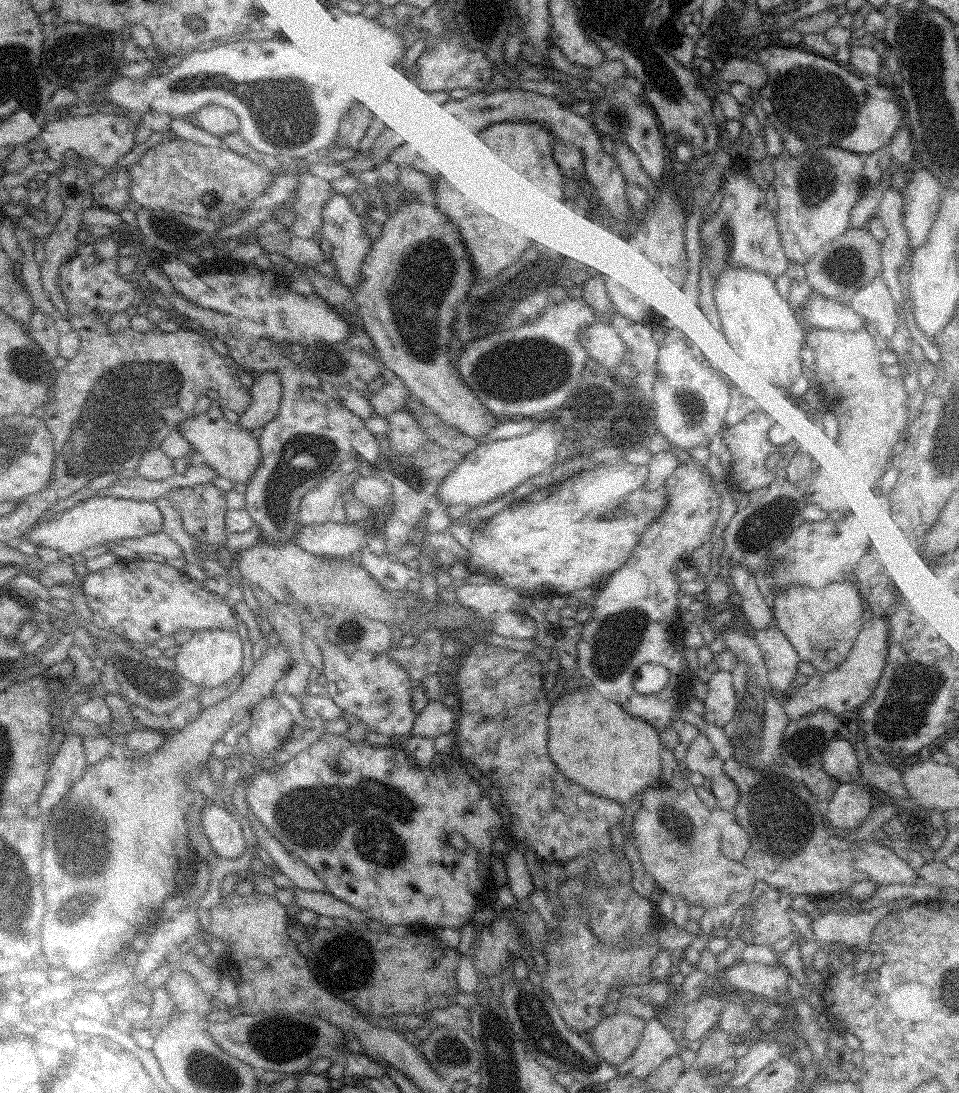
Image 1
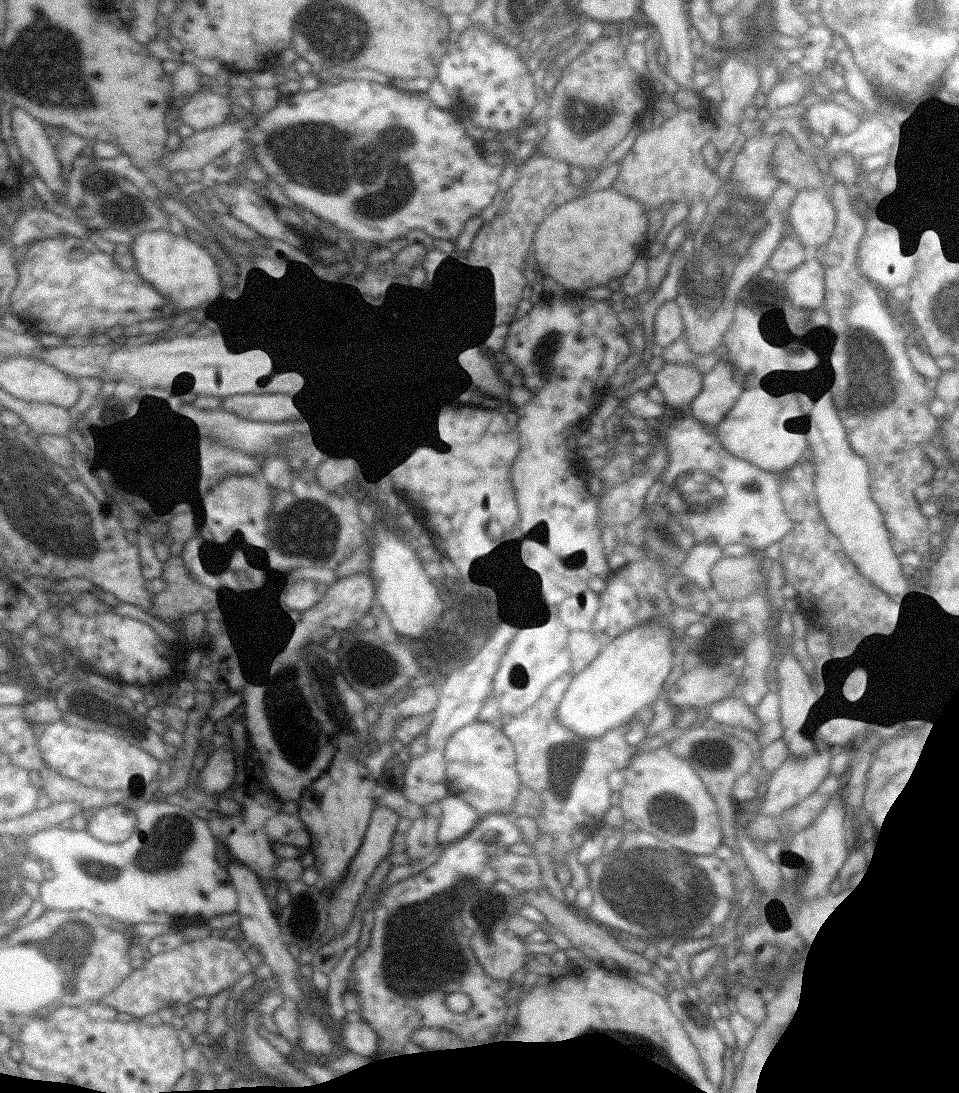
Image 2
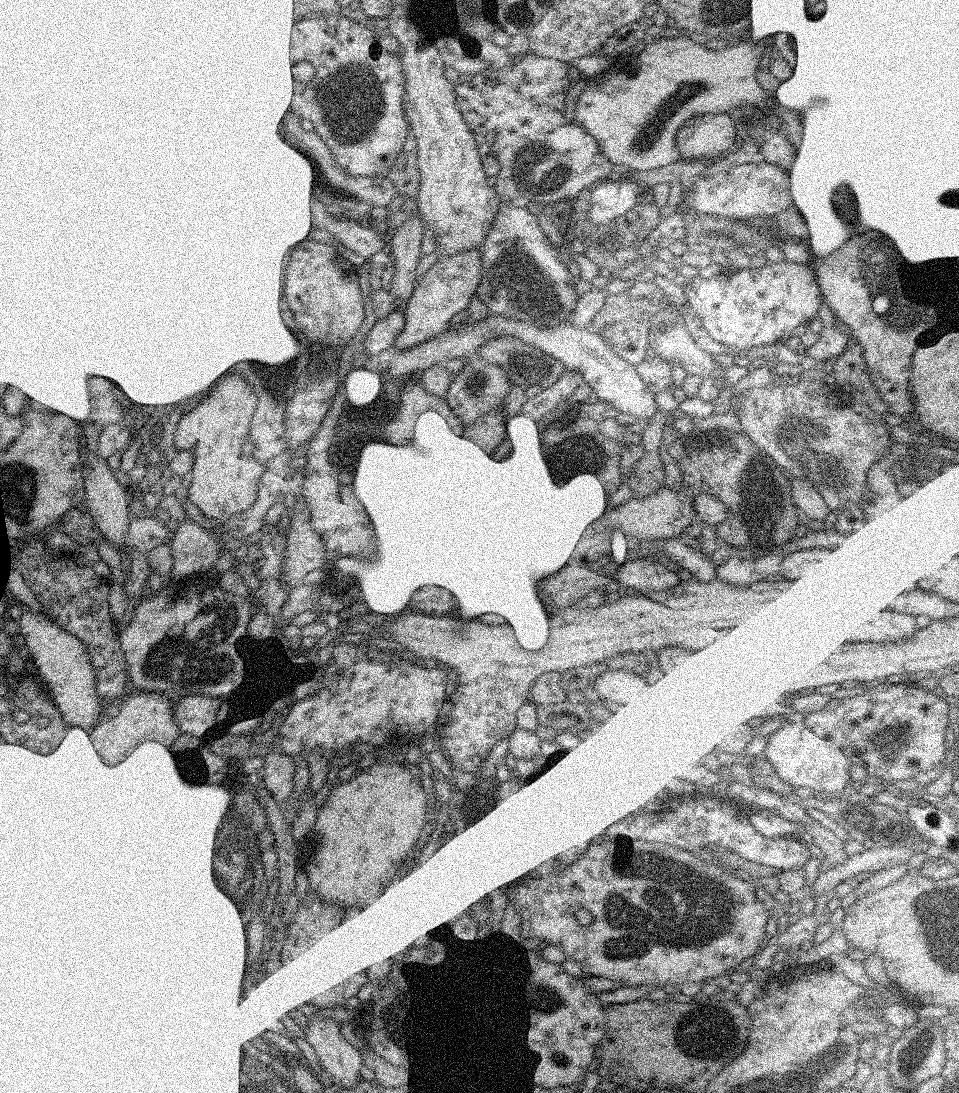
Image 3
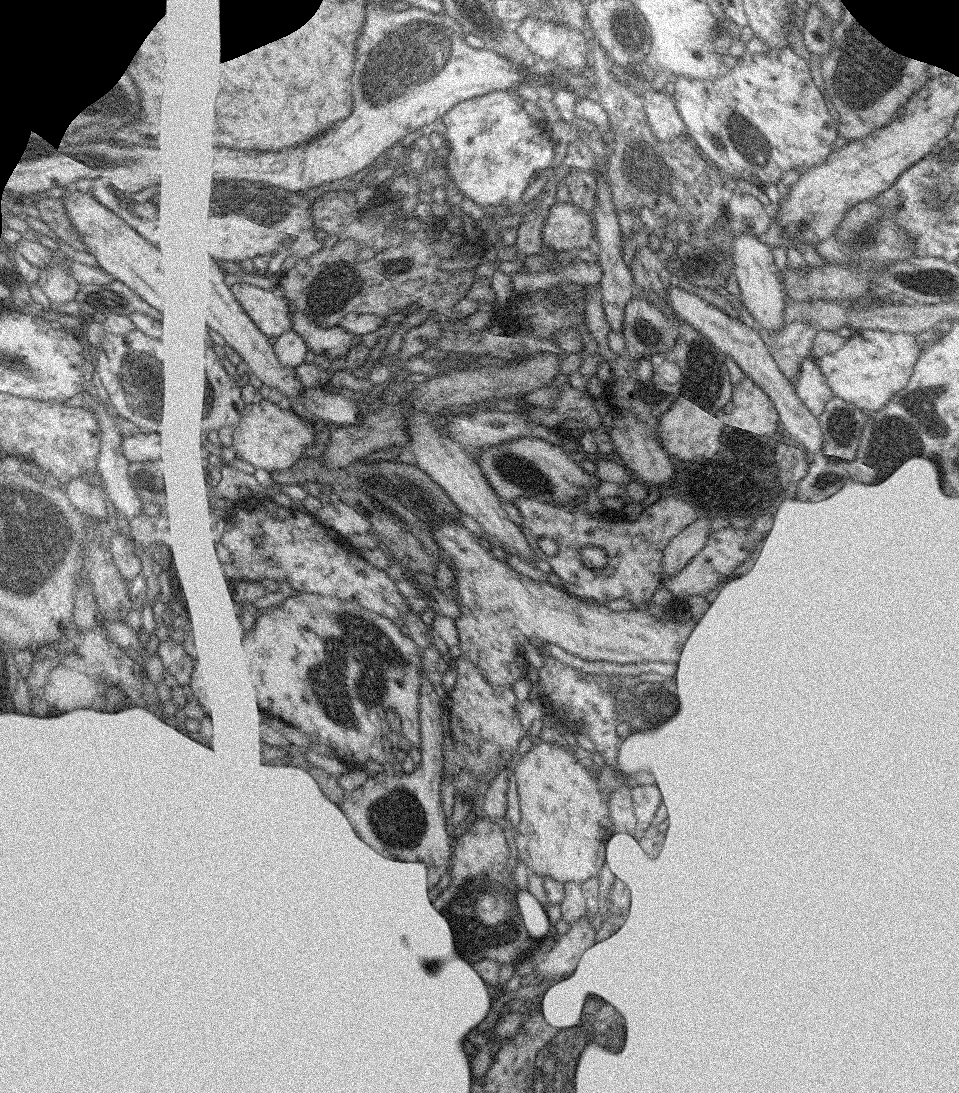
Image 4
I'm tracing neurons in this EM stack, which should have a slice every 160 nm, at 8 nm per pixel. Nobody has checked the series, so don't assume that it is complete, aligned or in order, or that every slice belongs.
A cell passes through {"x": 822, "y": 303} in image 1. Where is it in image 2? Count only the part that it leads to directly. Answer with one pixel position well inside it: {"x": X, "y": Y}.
{"x": 731, "y": 711}

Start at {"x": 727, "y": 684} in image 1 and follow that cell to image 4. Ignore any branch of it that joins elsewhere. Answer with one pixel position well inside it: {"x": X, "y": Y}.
{"x": 645, "y": 800}

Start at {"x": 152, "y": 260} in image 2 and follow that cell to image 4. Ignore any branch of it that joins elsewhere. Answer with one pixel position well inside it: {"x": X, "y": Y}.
{"x": 266, "y": 435}

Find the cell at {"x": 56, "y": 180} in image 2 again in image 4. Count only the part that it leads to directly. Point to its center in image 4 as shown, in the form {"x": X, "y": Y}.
{"x": 146, "y": 446}

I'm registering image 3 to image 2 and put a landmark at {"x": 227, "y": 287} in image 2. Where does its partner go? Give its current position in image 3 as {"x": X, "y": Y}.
{"x": 771, "y": 765}

